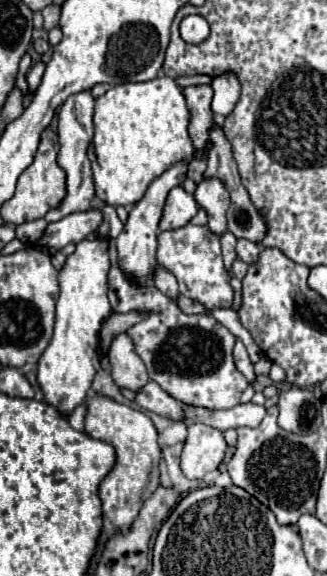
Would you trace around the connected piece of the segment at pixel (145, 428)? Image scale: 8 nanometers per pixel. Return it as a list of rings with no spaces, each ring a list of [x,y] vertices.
[[[93,394],[85,400],[85,432],[95,438],[111,444],[115,448],[117,460],[113,470],[99,484],[99,498],[103,502],[103,512],[109,516],[115,528],[131,526],[139,514],[143,498],[153,494],[159,484],[159,458],[161,450],[157,446],[157,430],[147,414],[131,406],[113,402],[103,394]]]

